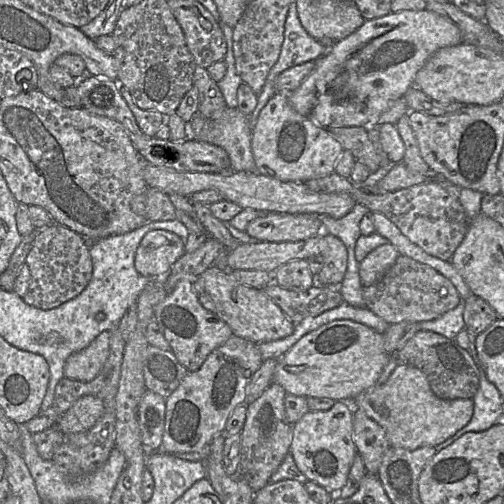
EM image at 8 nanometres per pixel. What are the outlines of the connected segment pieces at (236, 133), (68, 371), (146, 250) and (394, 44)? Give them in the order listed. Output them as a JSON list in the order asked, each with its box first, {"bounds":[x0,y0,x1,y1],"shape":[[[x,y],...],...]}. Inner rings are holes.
[{"bounds":[188,107,257,172],"shape":[[[226,107],[216,119],[207,119],[198,111],[188,123],[188,138],[223,148],[229,155],[231,169],[236,172],[257,172],[251,149],[248,116],[237,107]]]},{"bounds":[64,332,111,382],"shape":[[[101,332],[86,348],[71,354],[64,364],[64,376],[81,382],[92,381],[100,373],[110,353],[111,332]]]},{"bounds":[135,230,185,279],"shape":[[[153,230],[142,239],[135,255],[135,268],[149,279],[163,279],[185,253],[184,241],[166,230]]]},{"bounds":[288,10,462,127],"shape":[[[402,10],[365,20],[347,37],[326,46],[327,51],[317,60],[313,71],[294,91],[288,94],[291,106],[299,114],[310,118],[321,127],[363,126],[376,127],[378,118],[392,102],[404,96],[415,85],[417,72],[437,50],[462,43],[459,28],[444,17],[423,10]]]}]

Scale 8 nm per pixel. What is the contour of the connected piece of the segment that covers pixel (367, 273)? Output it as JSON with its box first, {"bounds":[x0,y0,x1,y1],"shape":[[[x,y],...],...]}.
{"bounds":[359,243,400,286],"shape":[[[385,243],[372,250],[359,263],[359,277],[362,286],[370,286],[380,280],[400,255],[391,243]]]}

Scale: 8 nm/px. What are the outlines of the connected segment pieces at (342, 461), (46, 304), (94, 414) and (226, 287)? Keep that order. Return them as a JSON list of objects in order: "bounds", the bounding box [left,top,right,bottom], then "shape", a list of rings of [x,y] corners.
[{"bounds":[290,401,355,495],"shape":[[[335,401],[328,410],[310,410],[293,423],[290,453],[298,469],[308,478],[335,495],[345,485],[355,455],[353,440],[353,408],[343,401]]]},{"bounds":[22,223,92,310],"shape":[[[52,223],[39,230],[25,264],[30,271],[30,283],[22,297],[28,305],[49,310],[78,296],[92,277],[92,261],[86,240],[73,230]]]},{"bounds":[53,395,103,434],"shape":[[[85,395],[60,415],[53,427],[63,434],[83,432],[92,428],[103,414],[102,400],[93,395]]]},{"bounds":[200,266,295,343],"shape":[[[215,266],[205,270],[200,278],[203,280],[204,291],[214,303],[215,313],[230,326],[234,335],[254,343],[262,343],[279,340],[293,333],[295,324],[262,289],[241,284],[228,270],[220,270]]]}]

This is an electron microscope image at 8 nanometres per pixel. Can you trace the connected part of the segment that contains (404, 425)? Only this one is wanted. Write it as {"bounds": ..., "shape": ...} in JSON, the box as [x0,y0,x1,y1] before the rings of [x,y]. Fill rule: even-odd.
{"bounds":[353,363,474,450],"shape":[[[404,363],[397,364],[384,384],[374,385],[361,392],[353,402],[354,407],[362,409],[385,429],[391,446],[407,450],[437,446],[463,428],[474,410],[472,399],[446,400],[437,397],[425,374],[417,367]]]}

